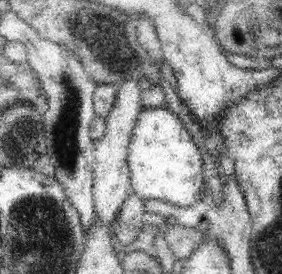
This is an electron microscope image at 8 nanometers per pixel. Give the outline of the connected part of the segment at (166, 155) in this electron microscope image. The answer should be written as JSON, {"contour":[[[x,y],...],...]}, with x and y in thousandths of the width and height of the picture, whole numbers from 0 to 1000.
{"contour":[[[592,391],[507,398],[489,420],[472,493],[454,529],[450,595],[461,628],[461,675],[500,726],[578,734],[642,759],[709,741],[723,693],[720,569],[706,533],[691,526],[677,482],[649,460],[642,431]]]}

